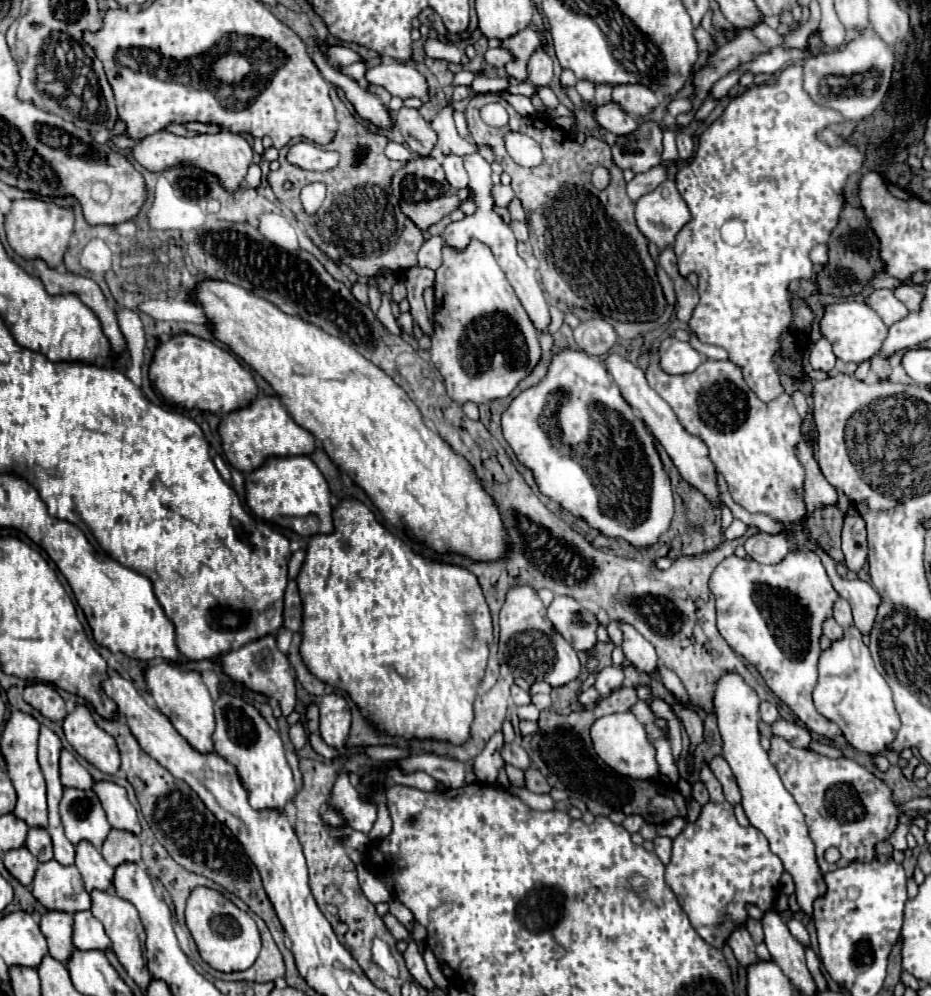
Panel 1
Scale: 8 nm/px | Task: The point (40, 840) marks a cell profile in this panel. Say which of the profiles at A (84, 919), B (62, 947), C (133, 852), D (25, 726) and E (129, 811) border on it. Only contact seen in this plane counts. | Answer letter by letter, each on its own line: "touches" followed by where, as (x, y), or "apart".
A: apart
B: apart
C: apart
D: touches (38, 827)
E: apart

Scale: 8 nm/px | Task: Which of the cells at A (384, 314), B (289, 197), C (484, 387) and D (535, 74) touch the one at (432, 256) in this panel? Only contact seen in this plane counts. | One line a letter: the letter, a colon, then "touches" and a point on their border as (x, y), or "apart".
A: apart
B: touches (417, 253)
C: touches (441, 257)
D: apart

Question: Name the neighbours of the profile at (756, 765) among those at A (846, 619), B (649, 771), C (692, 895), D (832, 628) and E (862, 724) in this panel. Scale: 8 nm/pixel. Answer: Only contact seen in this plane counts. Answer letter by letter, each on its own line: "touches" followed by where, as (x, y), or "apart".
A: apart
B: apart
C: touches (770, 847)
D: apart
E: apart

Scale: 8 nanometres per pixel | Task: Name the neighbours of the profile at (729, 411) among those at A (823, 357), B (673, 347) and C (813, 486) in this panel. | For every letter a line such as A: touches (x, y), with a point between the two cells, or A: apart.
A: apart
B: touches (672, 373)
C: touches (805, 474)

